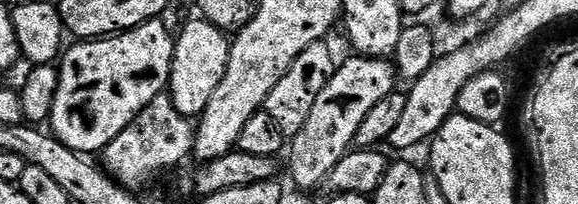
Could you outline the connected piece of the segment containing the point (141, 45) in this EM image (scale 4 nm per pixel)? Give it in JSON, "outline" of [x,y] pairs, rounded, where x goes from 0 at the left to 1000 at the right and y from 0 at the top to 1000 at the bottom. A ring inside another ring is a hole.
{"outline":[[[263,98],[209,167],[118,221],[99,324],[102,407],[85,583],[87,652],[140,760],[170,760],[265,471],[291,436],[303,191],[282,98]]]}

